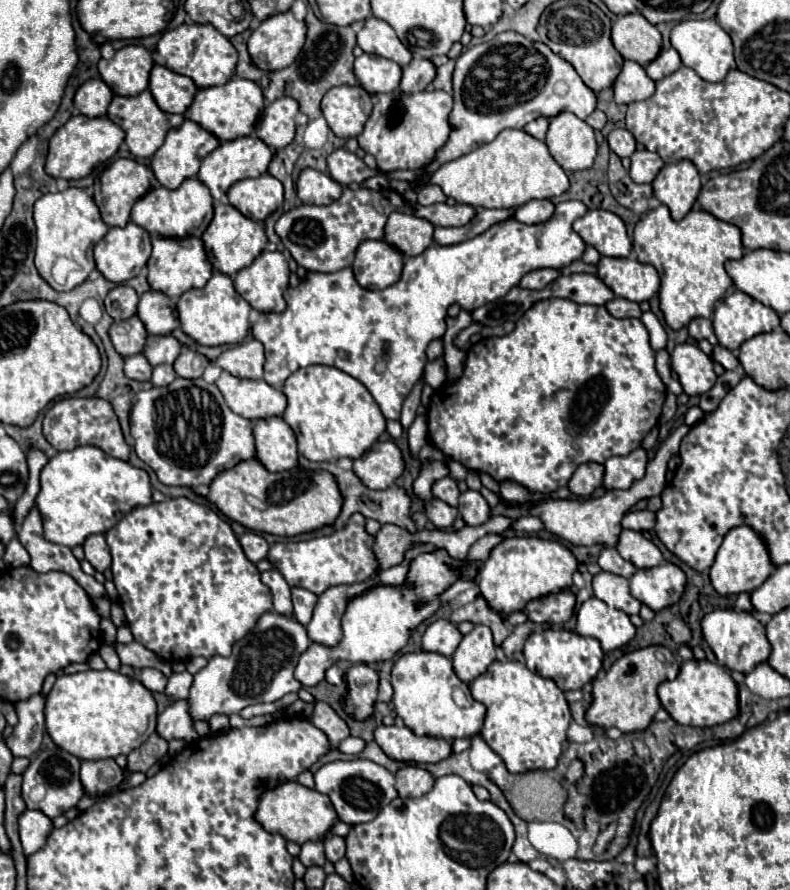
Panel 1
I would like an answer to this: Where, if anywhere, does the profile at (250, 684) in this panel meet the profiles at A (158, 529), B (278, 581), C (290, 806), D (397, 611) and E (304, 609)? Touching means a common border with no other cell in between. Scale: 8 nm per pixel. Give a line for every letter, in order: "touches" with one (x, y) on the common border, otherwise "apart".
A: touches (241, 639)
B: touches (281, 613)
C: apart
D: touches (297, 663)
E: touches (298, 622)

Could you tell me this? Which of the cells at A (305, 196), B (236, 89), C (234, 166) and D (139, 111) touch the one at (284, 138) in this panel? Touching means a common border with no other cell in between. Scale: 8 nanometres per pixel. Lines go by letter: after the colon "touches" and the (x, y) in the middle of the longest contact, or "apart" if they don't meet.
A: apart
B: touches (259, 119)
C: touches (264, 142)
D: apart

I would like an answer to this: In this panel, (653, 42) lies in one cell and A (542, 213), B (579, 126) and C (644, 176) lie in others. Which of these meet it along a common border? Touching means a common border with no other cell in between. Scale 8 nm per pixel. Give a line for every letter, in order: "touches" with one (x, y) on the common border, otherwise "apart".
A: apart
B: apart
C: apart

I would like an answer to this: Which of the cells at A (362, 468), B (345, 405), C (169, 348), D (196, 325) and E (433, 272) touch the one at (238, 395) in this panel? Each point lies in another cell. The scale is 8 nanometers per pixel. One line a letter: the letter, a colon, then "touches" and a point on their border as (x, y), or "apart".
A: apart
B: touches (286, 401)
C: apart
D: apart
E: touches (271, 385)

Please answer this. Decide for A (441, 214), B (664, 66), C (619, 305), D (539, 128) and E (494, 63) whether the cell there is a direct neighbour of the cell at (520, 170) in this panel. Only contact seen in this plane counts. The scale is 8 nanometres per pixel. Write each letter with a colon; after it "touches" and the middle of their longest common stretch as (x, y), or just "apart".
A: touches (468, 205)
B: apart
C: apart
D: touches (532, 135)
E: touches (473, 149)

